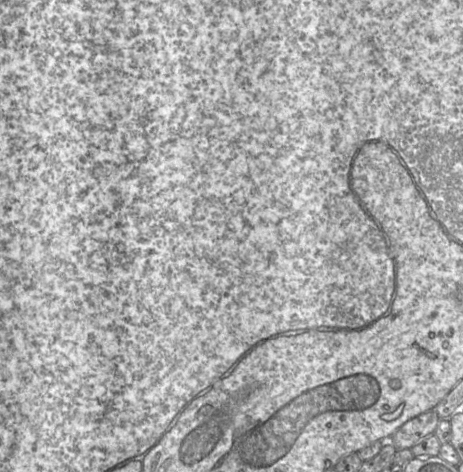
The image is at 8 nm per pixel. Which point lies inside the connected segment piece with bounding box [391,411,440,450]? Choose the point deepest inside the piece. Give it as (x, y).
(411, 432)

